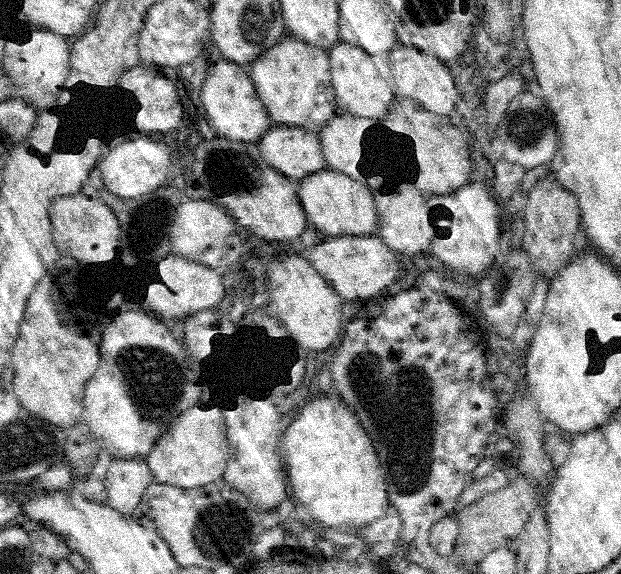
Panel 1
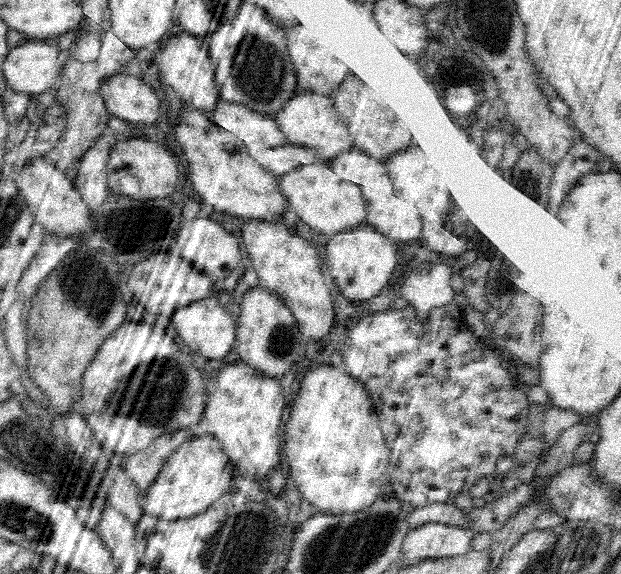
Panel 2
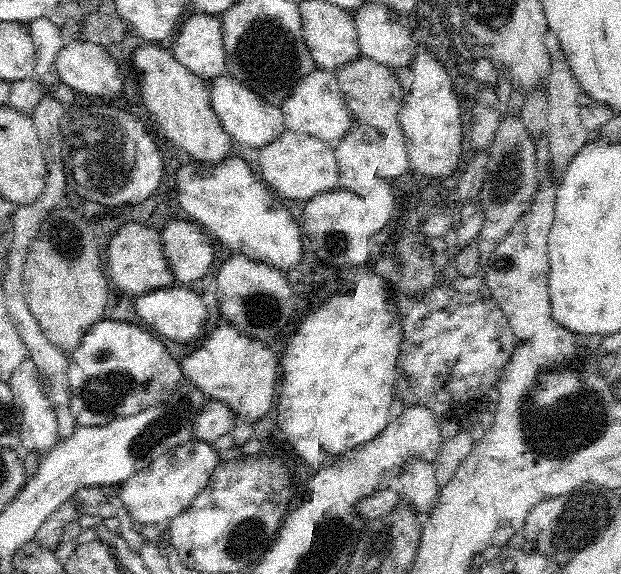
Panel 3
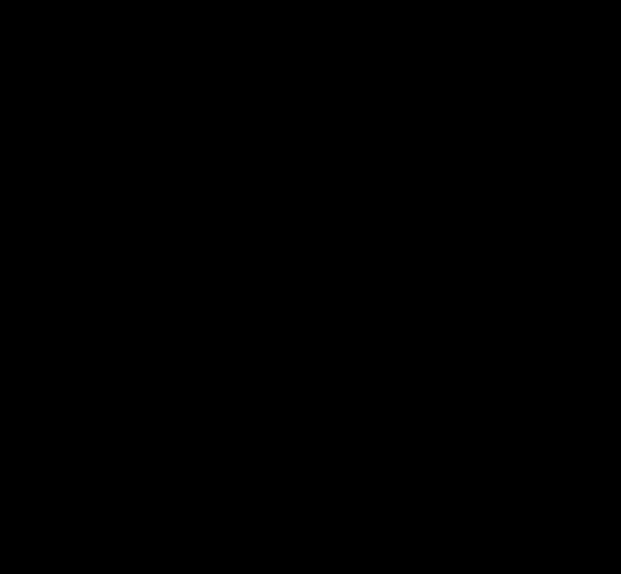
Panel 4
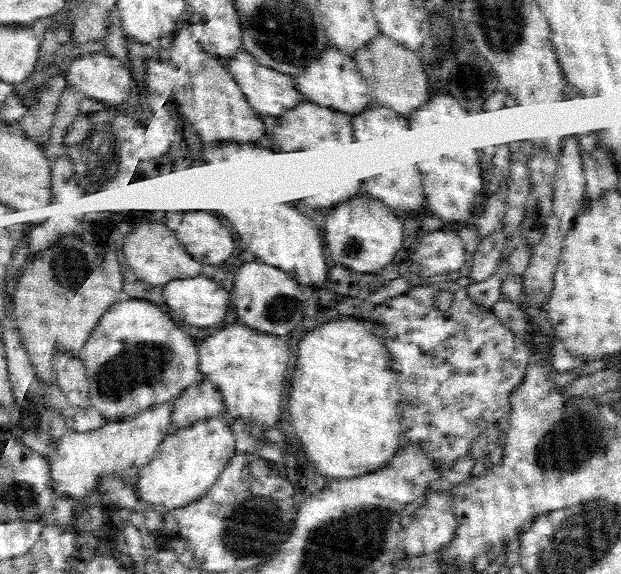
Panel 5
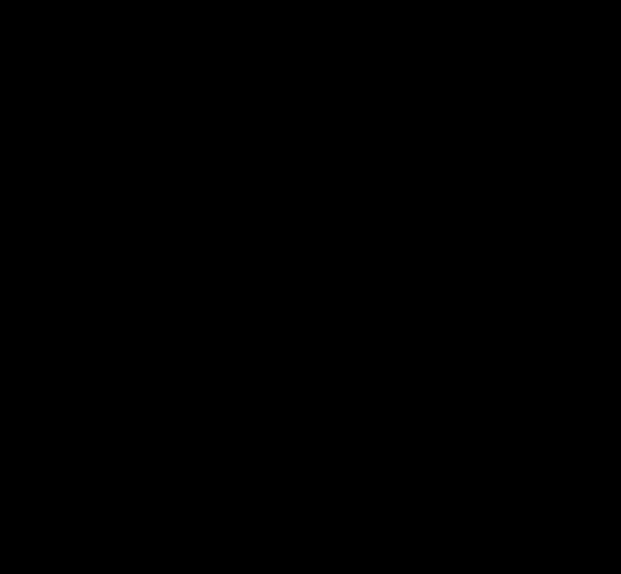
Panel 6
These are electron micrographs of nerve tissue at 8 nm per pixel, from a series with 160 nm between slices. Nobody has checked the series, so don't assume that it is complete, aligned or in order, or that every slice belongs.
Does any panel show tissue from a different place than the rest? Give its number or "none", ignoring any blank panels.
none

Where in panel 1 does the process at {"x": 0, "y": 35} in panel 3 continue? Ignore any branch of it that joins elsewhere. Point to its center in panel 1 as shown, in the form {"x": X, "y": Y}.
{"x": 38, "y": 63}

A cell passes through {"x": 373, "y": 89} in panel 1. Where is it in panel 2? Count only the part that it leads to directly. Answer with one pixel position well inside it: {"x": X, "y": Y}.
{"x": 321, "y": 64}

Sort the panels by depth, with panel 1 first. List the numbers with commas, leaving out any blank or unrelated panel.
1, 2, 5, 3

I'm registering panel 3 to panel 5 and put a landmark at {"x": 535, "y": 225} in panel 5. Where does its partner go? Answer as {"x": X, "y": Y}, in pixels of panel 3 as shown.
{"x": 526, "y": 201}

